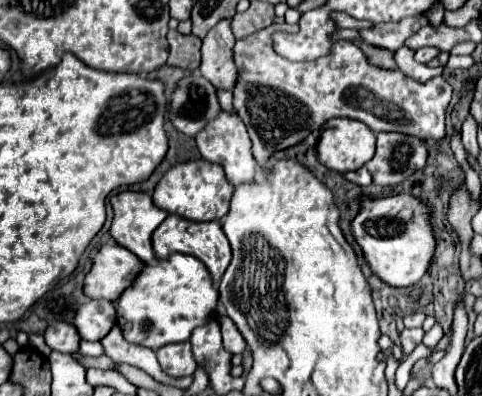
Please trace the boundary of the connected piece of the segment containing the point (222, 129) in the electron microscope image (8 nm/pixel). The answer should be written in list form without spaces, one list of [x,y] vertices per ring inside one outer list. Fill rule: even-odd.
[[[222,111],[214,121],[208,123],[208,127],[204,131],[198,133],[196,145],[198,145],[198,151],[200,151],[202,159],[206,159],[210,163],[218,163],[218,165],[224,167],[226,181],[234,189],[240,187],[242,183],[254,183],[256,161],[254,161],[252,151],[250,151],[250,137],[246,133],[244,123],[238,119],[238,115],[228,115],[228,113]]]

